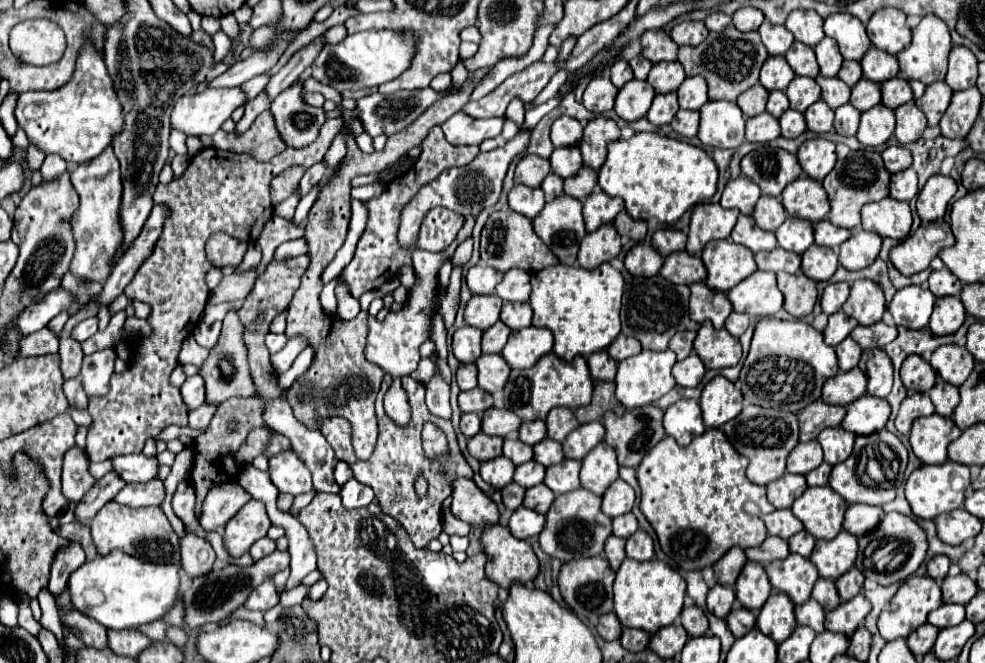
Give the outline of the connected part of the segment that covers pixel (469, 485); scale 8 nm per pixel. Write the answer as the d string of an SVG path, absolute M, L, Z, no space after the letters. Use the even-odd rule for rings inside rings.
M456 477L452 483L452 515L482 529L488 523L498 523L496 503L468 477Z

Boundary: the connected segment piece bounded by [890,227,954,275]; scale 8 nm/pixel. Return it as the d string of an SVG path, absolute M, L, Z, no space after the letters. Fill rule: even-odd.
M920 227L916 233L906 237L902 243L892 247L890 261L902 275L914 275L924 269L928 269L930 261L938 255L940 249L954 245L954 235L948 233L944 241L928 243L924 239L924 227Z

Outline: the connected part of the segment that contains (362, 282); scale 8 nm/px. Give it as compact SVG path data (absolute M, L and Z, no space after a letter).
M440 127L430 129L428 137L422 141L422 155L418 157L418 161L402 175L398 175L394 181L390 181L384 189L384 193L380 197L370 199L368 205L368 225L366 231L362 233L358 245L356 245L356 253L354 259L348 263L348 267L344 267L340 279L344 281L344 285L348 285L348 293L352 293L352 297L360 297L362 293L366 293L368 289L378 289L384 281L396 277L398 267L402 265L412 265L410 261L410 253L398 247L397 233L400 223L400 213L404 205L412 199L412 195L428 181L436 179L446 167L460 167L460 165L468 165L470 161L474 161L474 157L480 153L478 147L456 147L450 145L444 139L444 133Z

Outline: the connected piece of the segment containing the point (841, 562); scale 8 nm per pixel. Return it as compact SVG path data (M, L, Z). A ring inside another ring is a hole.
M842 531L830 541L816 541L816 549L812 551L810 561L816 565L820 577L836 581L854 565L856 555L858 539L852 533Z

